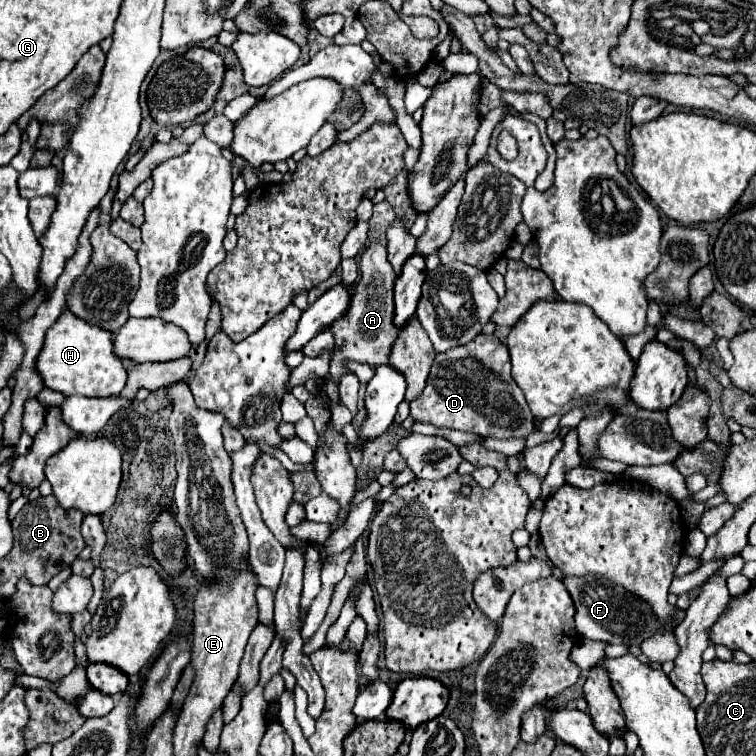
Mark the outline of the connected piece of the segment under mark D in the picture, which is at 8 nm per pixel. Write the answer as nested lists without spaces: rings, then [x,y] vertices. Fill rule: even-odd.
[[[477,335],[467,345],[437,353],[423,393],[411,401],[411,417],[435,427],[473,431],[483,437],[527,439],[537,419],[511,377],[511,355],[495,335]]]

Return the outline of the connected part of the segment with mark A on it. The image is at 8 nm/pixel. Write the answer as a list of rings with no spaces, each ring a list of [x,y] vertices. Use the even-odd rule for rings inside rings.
[[[371,245],[371,247],[367,247],[367,249],[363,251],[363,255],[361,255],[361,261],[359,261],[359,273],[361,273],[361,277],[359,277],[359,281],[357,281],[357,285],[355,285],[353,305],[351,305],[349,313],[345,313],[345,317],[337,319],[337,321],[329,327],[331,333],[333,333],[333,337],[335,337],[335,345],[337,345],[335,351],[333,351],[333,355],[331,355],[331,365],[329,365],[329,377],[333,379],[335,385],[339,385],[339,379],[341,379],[343,375],[353,373],[353,371],[349,371],[349,367],[347,367],[349,361],[363,363],[363,365],[369,365],[369,367],[379,367],[379,365],[389,363],[389,355],[391,355],[391,349],[393,349],[393,341],[397,339],[397,333],[399,333],[399,329],[397,329],[397,325],[395,325],[395,321],[393,321],[393,317],[395,317],[393,285],[395,285],[397,275],[395,275],[393,267],[391,267],[389,261],[387,261],[387,249],[381,247],[381,245]]]

